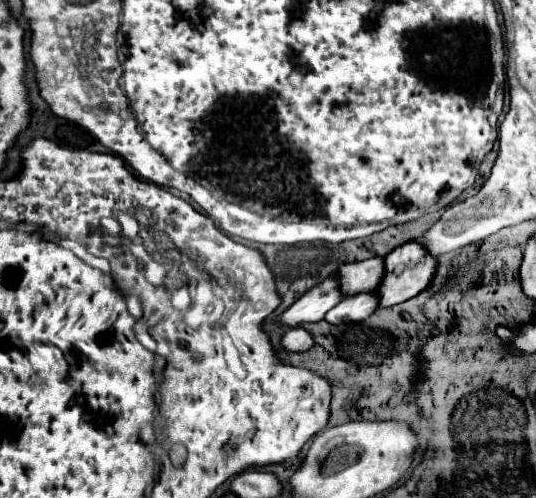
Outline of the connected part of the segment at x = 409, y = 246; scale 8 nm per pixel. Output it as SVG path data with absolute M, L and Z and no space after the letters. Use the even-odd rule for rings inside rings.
M407 241L403 245L399 245L397 249L393 249L387 257L385 257L385 265L387 265L387 273L383 277L383 283L379 285L379 297L381 297L381 307L393 307L397 303L403 303L415 295L419 295L421 291L425 291L425 287L431 285L435 273L437 273L437 257L431 255L427 251L427 247L421 241Z

